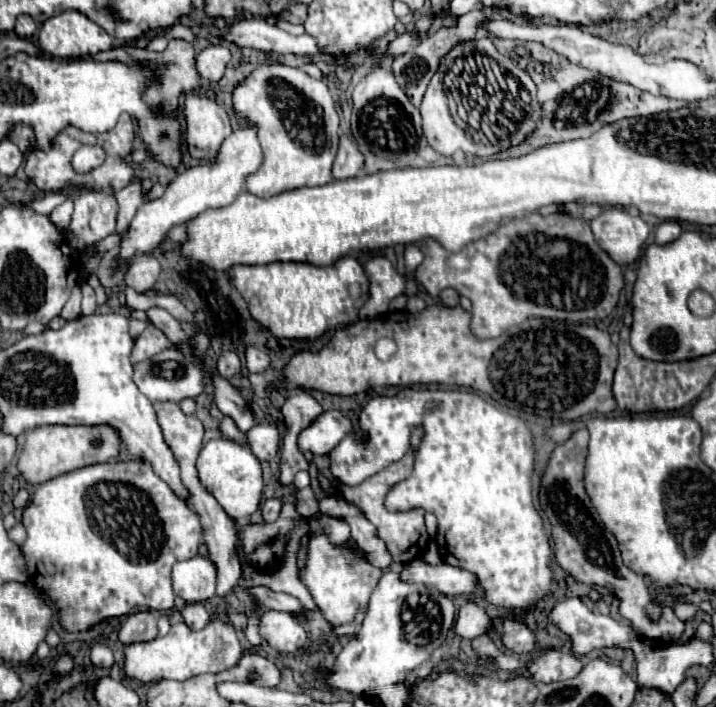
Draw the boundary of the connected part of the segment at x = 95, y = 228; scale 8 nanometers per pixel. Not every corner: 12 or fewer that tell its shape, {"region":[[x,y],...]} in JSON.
{"region":[[111,192],[75,198],[67,242],[83,252],[115,232]]}

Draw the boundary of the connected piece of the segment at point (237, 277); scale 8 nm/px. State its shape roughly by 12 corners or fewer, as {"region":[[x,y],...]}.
{"region":[[363,266],[229,268],[277,338],[319,338],[365,298]]}

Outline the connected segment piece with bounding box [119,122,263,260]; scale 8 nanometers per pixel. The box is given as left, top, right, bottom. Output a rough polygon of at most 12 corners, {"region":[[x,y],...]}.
{"region":[[239,122],[213,164],[187,168],[145,202],[119,258],[147,254],[171,226],[231,204],[263,164]]}

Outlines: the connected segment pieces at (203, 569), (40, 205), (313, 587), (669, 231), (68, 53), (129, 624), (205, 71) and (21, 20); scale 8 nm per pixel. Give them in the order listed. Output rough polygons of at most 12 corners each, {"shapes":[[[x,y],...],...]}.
{"shapes":[[[207,556],[173,566],[173,590],[185,602],[215,596],[217,568]],[[49,192],[33,200],[31,206],[39,214],[51,214],[63,204],[67,192]],[[311,534],[299,580],[333,626],[367,608],[383,570],[357,542]],[[661,222],[655,230],[657,244],[669,244],[681,236],[677,222]],[[79,12],[39,28],[39,46],[55,58],[111,50],[111,36]],[[153,612],[131,614],[119,628],[123,646],[157,638]],[[209,46],[197,54],[197,70],[205,80],[221,80],[229,48]],[[27,14],[17,16],[17,36],[31,38],[37,22]]]}

